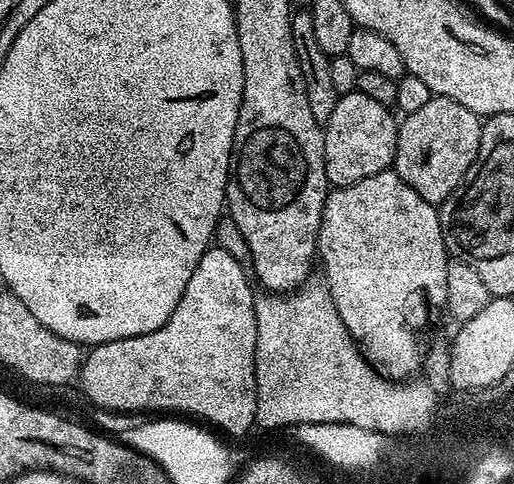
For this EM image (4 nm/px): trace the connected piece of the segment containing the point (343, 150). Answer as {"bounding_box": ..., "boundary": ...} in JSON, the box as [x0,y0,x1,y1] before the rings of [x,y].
{"bounding_box":[324,92,399,186],"boundary":[[[360,92],[343,93],[332,111],[332,119],[324,127],[324,163],[326,180],[331,186],[351,185],[360,179],[385,173],[393,166],[398,146],[399,122],[387,106],[368,99]]]}

